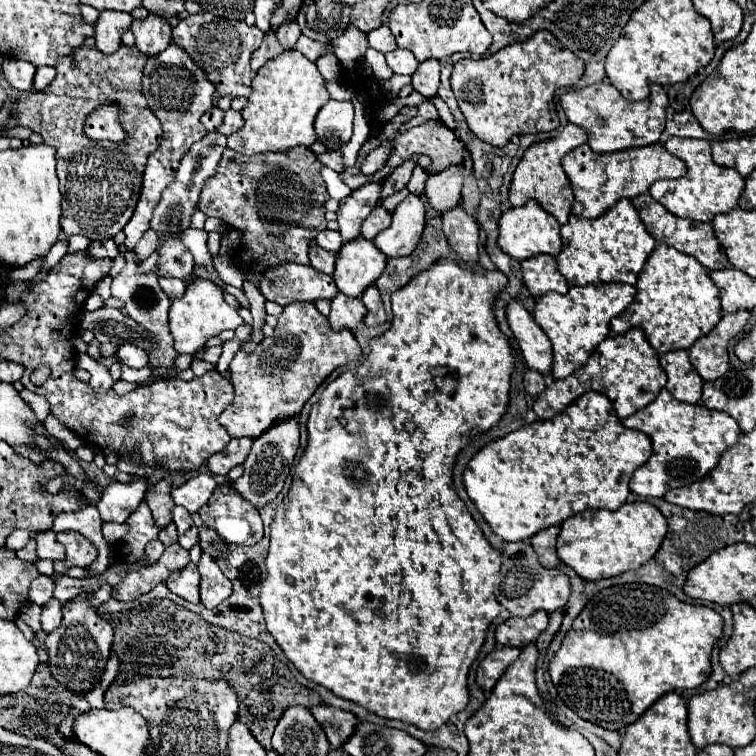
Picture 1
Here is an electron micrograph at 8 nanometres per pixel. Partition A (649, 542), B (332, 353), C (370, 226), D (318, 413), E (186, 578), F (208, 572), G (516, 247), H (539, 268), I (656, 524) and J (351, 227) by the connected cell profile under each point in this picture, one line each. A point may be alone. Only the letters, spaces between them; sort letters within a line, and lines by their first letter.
A I
B
C
D
E
F
G
H
J

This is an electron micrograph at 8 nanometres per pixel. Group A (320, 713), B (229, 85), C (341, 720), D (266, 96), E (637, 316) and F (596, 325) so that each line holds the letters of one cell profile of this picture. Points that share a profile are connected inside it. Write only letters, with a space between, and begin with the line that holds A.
A C
B
D
E
F

